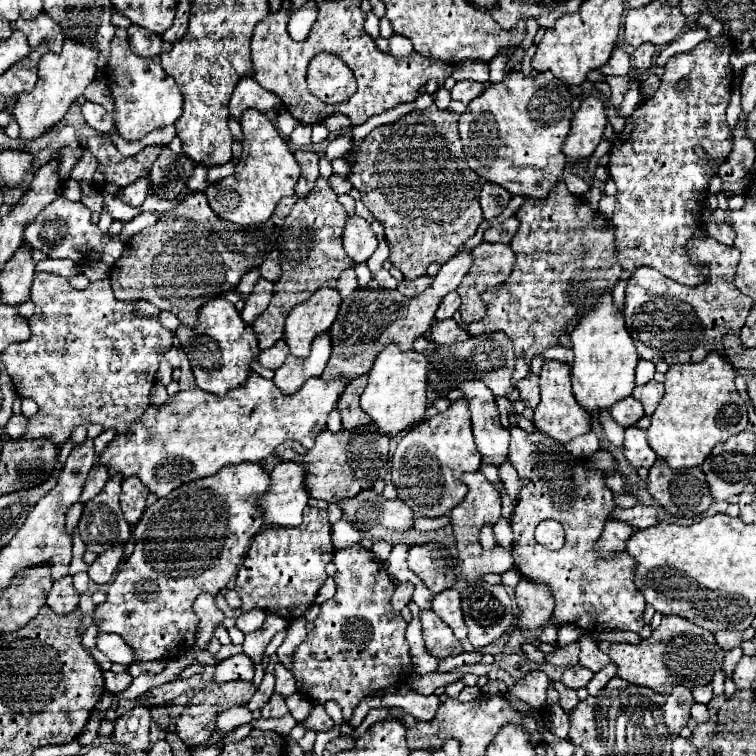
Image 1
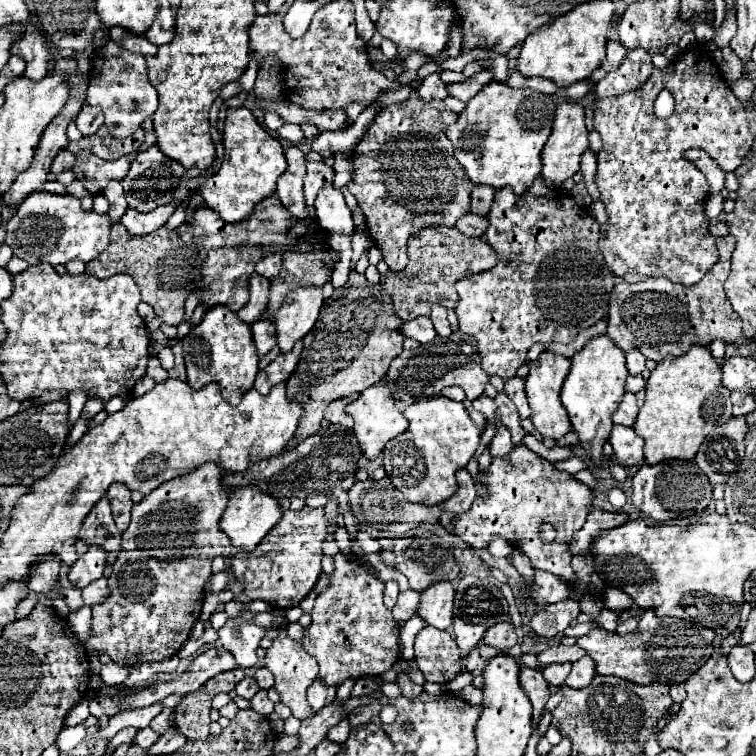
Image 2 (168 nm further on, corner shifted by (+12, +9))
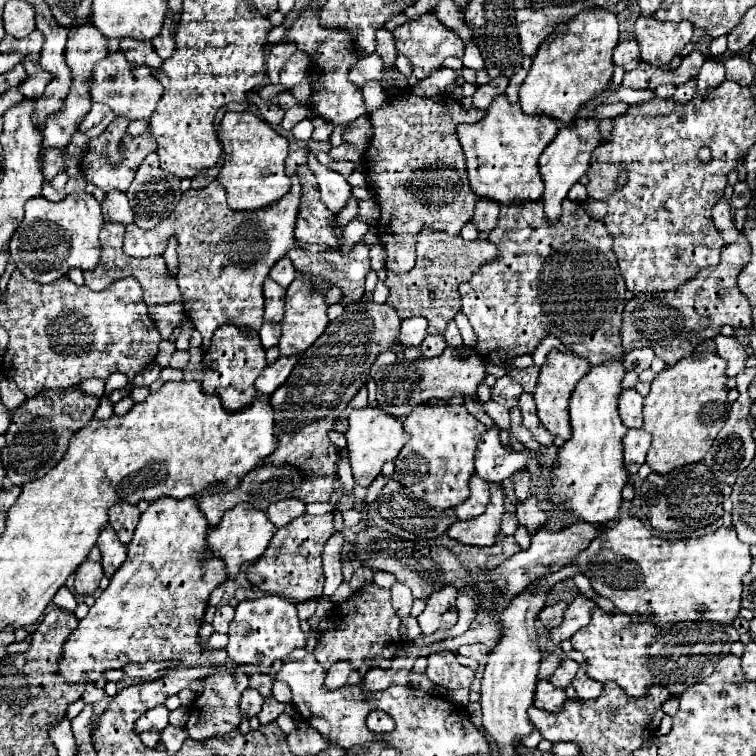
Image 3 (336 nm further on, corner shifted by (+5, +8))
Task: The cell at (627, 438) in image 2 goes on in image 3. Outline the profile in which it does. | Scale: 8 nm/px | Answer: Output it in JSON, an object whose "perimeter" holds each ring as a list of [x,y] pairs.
{"perimeter":[[[631,428],[623,436],[623,454],[625,454],[625,468],[631,474],[637,474],[641,464],[645,464],[645,456],[651,444],[651,436],[645,430]]]}

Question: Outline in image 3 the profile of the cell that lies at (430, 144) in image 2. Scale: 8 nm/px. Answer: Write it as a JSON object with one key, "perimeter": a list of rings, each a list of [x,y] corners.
{"perimeter":[[[401,92],[389,96],[381,108],[369,114],[373,126],[373,138],[365,152],[365,166],[369,176],[369,190],[375,202],[381,206],[379,218],[379,238],[387,250],[387,270],[391,272],[407,272],[415,266],[415,236],[423,228],[443,230],[449,236],[461,232],[461,228],[471,220],[477,196],[471,192],[467,184],[465,172],[465,156],[461,144],[457,140],[455,128],[461,122],[479,122],[483,112],[477,108],[465,110],[451,96],[435,96],[435,98],[419,98],[413,92]]]}

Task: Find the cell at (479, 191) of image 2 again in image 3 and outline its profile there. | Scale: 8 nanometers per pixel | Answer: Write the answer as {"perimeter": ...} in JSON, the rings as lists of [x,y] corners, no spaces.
{"perimeter":[[[477,200],[475,214],[473,214],[471,222],[475,224],[475,228],[477,228],[481,234],[489,234],[489,232],[495,228],[497,218],[499,218],[499,204],[497,204],[497,202]]]}

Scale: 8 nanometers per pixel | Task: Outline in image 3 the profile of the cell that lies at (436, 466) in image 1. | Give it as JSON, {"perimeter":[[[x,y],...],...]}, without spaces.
{"perimeter":[[[419,404],[405,418],[403,428],[409,440],[395,458],[395,480],[437,510],[455,508],[467,500],[477,444],[487,426],[471,416],[463,404]]]}

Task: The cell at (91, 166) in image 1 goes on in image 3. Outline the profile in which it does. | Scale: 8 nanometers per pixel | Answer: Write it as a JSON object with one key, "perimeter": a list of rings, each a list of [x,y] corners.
{"perimeter":[[[43,148],[43,164],[41,164],[43,178],[49,182],[53,176],[57,176],[63,170],[63,152],[57,148]]]}

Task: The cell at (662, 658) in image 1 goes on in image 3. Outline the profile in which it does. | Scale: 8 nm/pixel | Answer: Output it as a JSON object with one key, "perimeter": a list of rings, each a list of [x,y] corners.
{"perimeter":[[[595,608],[591,622],[573,638],[573,648],[585,656],[587,676],[597,682],[615,680],[629,696],[643,694],[653,684],[663,684],[671,694],[683,694],[691,684],[697,684],[713,672],[715,664],[729,654],[739,632],[731,624],[715,622],[681,622],[655,626],[651,622],[621,626],[619,612]]]}

